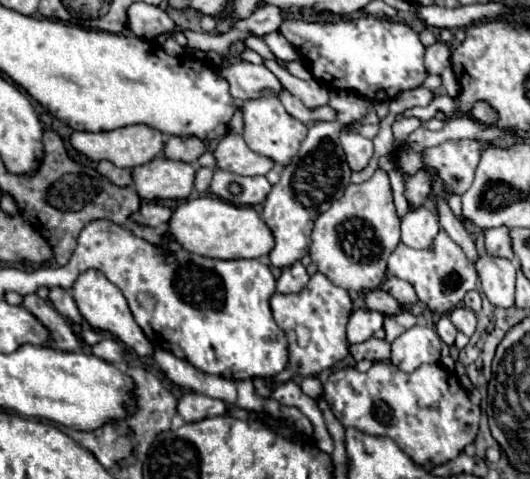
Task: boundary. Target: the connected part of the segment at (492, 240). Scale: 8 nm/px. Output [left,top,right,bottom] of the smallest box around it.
[484,227,514,261]

